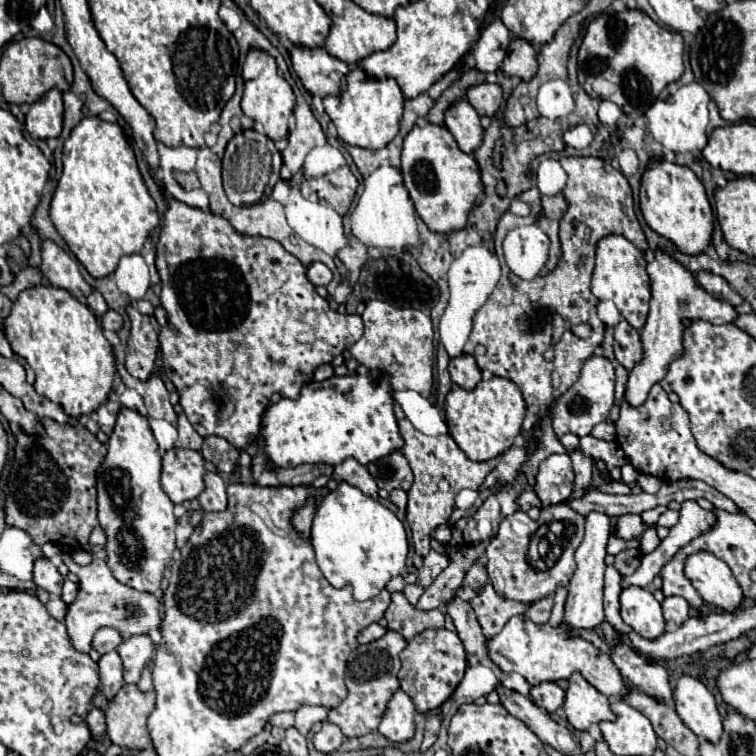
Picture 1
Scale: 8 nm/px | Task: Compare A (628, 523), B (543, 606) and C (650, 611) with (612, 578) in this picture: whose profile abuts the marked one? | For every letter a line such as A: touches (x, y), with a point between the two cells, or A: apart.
A: apart
B: apart
C: touches (619, 610)

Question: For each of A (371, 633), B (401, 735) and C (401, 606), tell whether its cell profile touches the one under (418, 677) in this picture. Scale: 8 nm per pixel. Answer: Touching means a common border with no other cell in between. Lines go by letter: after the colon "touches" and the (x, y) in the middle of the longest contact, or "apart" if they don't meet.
A: apart
B: touches (409, 698)
C: touches (424, 630)

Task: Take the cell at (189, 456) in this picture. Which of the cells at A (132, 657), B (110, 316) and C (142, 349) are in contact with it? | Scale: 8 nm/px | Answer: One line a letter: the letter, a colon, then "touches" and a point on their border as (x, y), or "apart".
A: apart
B: apart
C: apart

